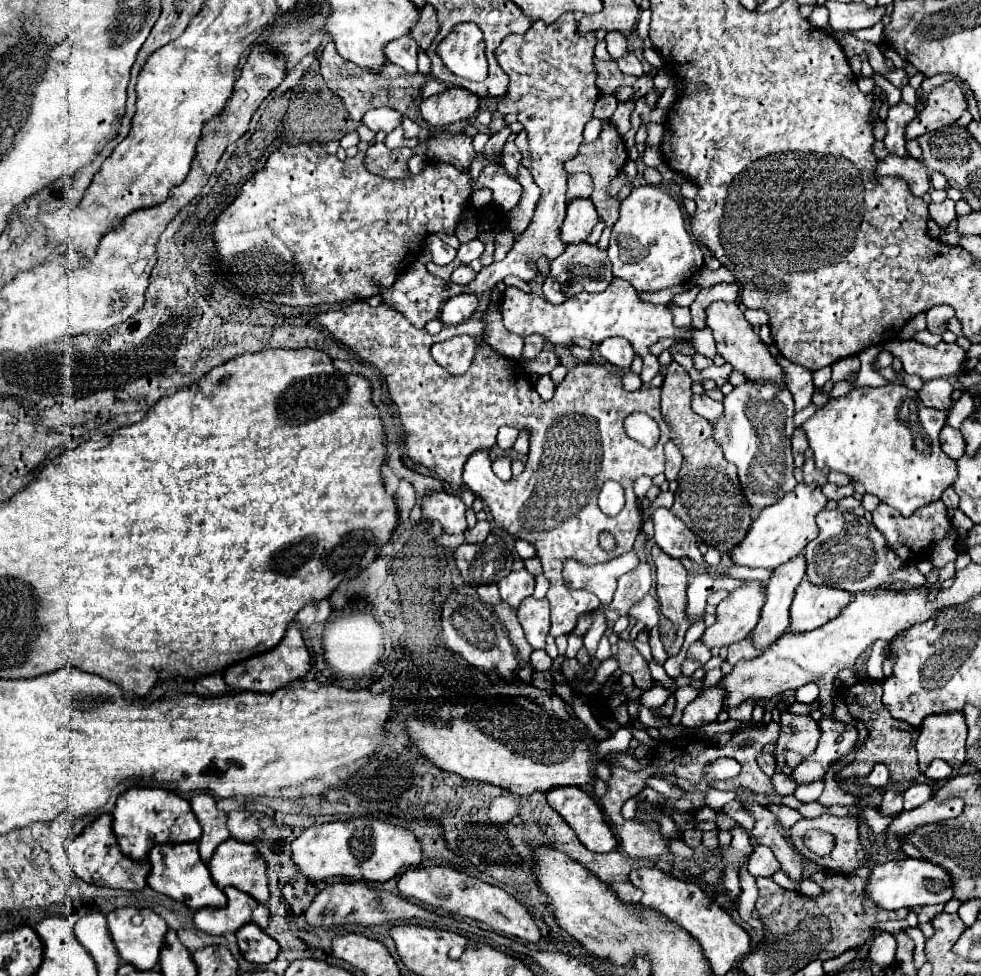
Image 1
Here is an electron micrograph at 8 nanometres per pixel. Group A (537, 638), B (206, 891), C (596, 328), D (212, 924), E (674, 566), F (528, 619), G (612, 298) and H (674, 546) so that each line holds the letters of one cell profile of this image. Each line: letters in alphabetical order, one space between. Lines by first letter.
A F
B
C G
D
E
H

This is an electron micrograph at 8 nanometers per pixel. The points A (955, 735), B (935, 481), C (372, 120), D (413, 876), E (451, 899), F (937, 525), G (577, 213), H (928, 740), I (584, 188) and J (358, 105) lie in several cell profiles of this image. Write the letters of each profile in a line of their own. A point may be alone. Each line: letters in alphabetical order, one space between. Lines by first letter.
A H
B
C
D E
F
G
I
J

